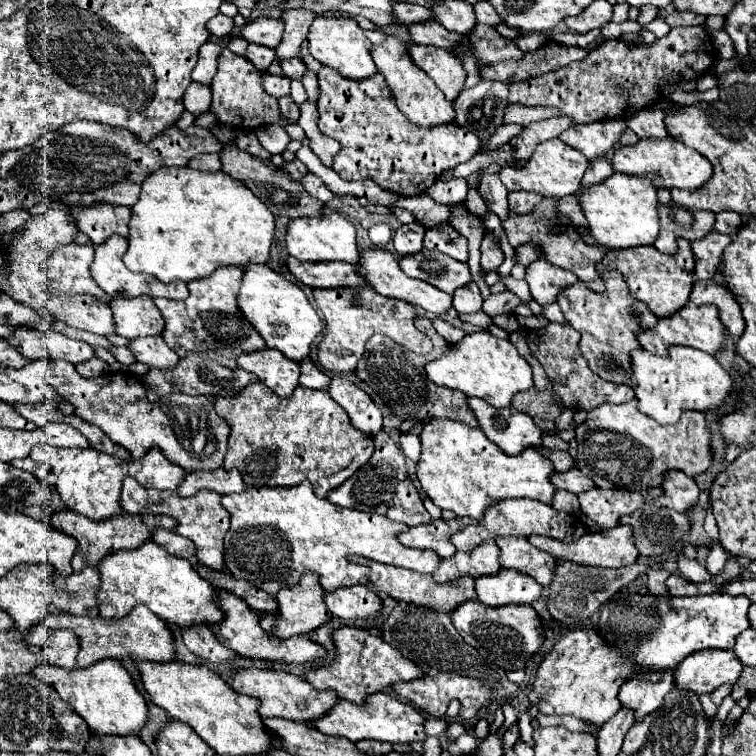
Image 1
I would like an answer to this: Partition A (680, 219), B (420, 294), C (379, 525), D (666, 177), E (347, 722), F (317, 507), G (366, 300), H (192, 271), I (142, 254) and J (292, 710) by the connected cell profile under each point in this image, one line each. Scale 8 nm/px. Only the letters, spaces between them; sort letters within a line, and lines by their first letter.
A
B
C F
D
E
G
H I
J

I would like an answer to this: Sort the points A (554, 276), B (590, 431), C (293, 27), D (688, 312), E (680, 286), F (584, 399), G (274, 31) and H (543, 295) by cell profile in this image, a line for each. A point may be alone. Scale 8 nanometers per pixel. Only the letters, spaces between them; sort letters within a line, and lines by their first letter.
A H
B
C
D
E
F
G

